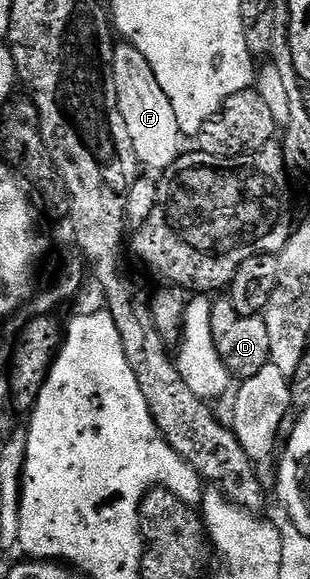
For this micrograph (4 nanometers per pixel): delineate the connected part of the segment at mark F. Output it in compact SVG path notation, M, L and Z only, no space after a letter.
M123 41L115 44L112 72L114 89L118 93L118 109L122 113L122 121L126 121L137 160L143 166L145 163L146 166L153 167L156 173L163 173L182 155L180 126L178 117L174 117L174 105L170 105L170 97L162 93L162 85L158 85L154 69L150 69L150 61L146 61L146 57L142 57L142 53L134 49L134 45Z

